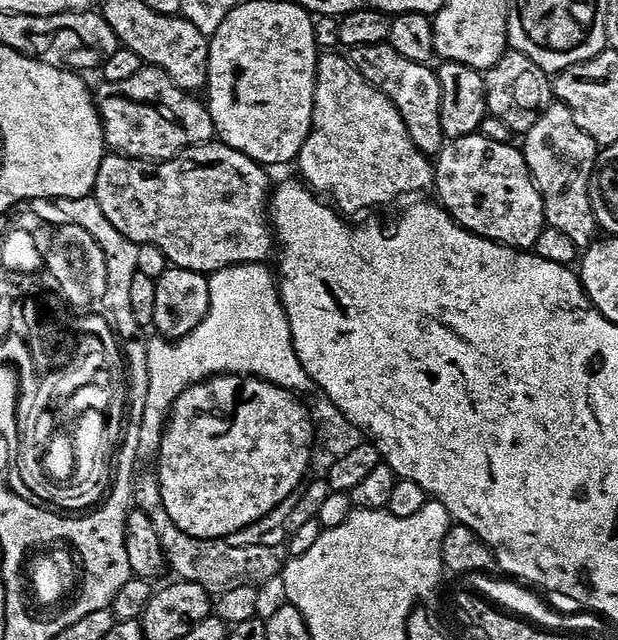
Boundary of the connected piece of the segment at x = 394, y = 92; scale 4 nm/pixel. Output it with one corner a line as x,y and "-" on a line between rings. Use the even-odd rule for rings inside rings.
388,42
356,46
349,49
348,57
370,86
380,89
392,102
392,106
396,106
415,146
427,154
441,152
447,136
441,126
442,90
437,71
429,63
421,64
412,58
404,58
404,54
400,54
400,50

